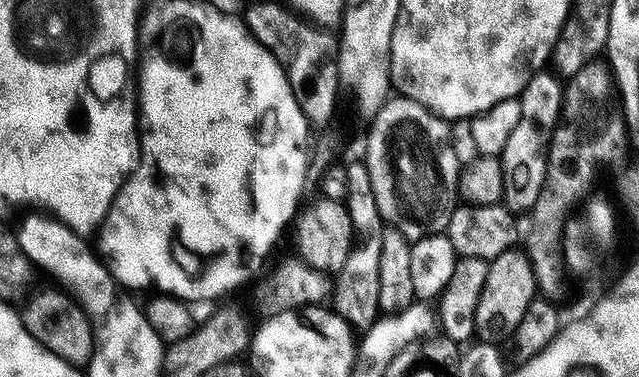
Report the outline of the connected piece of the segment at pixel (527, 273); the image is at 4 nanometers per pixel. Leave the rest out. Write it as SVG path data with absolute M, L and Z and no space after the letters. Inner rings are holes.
M512 247L497 255L489 262L485 287L481 291L481 299L477 305L475 328L478 336L491 343L499 343L502 337L514 338L517 323L525 315L525 307L536 300L537 286L535 272L531 260L522 248Z

